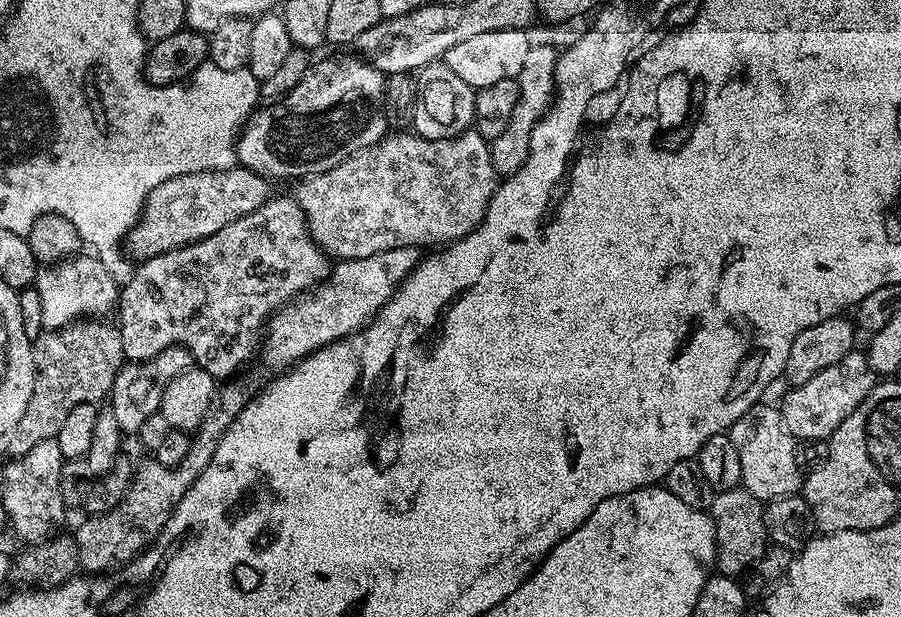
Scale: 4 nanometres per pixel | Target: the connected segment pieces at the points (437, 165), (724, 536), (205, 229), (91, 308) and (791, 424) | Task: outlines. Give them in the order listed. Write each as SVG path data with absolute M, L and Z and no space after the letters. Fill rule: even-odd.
M400 130L346 158L346 162L334 166L334 170L301 179L294 198L308 219L313 242L328 257L341 261L370 258L370 254L382 254L382 250L420 248L424 244L447 246L453 240L460 240L482 222L497 183L492 149L480 132L469 130L446 140L427 140L415 131Z
M742 486L731 488L713 495L710 515L716 531L715 571L722 576L743 577L769 543L764 525L764 504Z
M239 166L229 168L227 172L195 172L170 178L166 182L162 182L162 186L156 186L154 190L150 190L144 208L140 211L140 217L136 219L134 227L128 231L127 255L133 261L143 262L158 254L166 254L175 248L198 242L202 238L210 238L210 234L218 234L218 230L222 230L222 226L230 226L230 222L258 210L258 206L262 206L270 198L268 187L270 184L265 177Z
M81 254L59 264L41 267L36 273L35 285L42 298L42 322L45 329L64 328L85 318L104 318L117 307L118 280L111 268L94 254Z
M853 350L842 358L842 362L834 362L834 366L826 366L822 374L814 374L810 382L789 387L784 401L778 404L780 417L786 430L794 439L827 440L854 414L854 410L872 393L874 387L874 371L868 364L867 355L863 351Z

